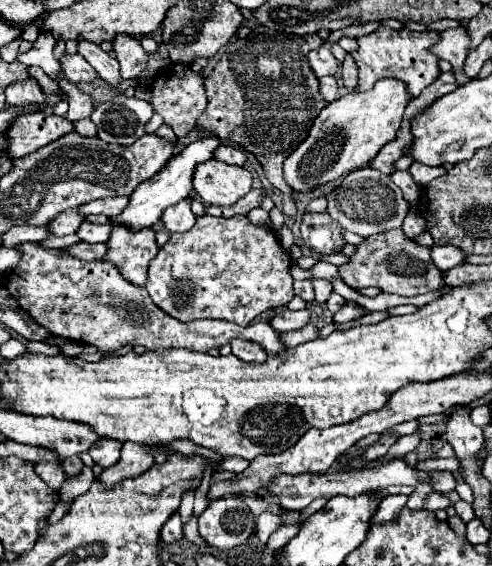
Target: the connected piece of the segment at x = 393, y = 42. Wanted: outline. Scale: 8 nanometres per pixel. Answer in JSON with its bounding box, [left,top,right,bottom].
[352,27,440,97]

